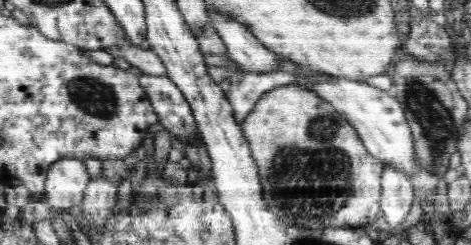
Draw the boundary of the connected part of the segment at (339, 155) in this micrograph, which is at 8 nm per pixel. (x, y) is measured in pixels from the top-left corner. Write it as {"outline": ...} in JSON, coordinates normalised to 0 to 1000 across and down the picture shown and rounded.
{"outline":[[[635,347],[584,355],[556,388],[512,514],[546,669],[561,816],[592,898],[648,935],[758,931],[800,902],[815,665],[779,616],[754,522],[671,380]]]}

